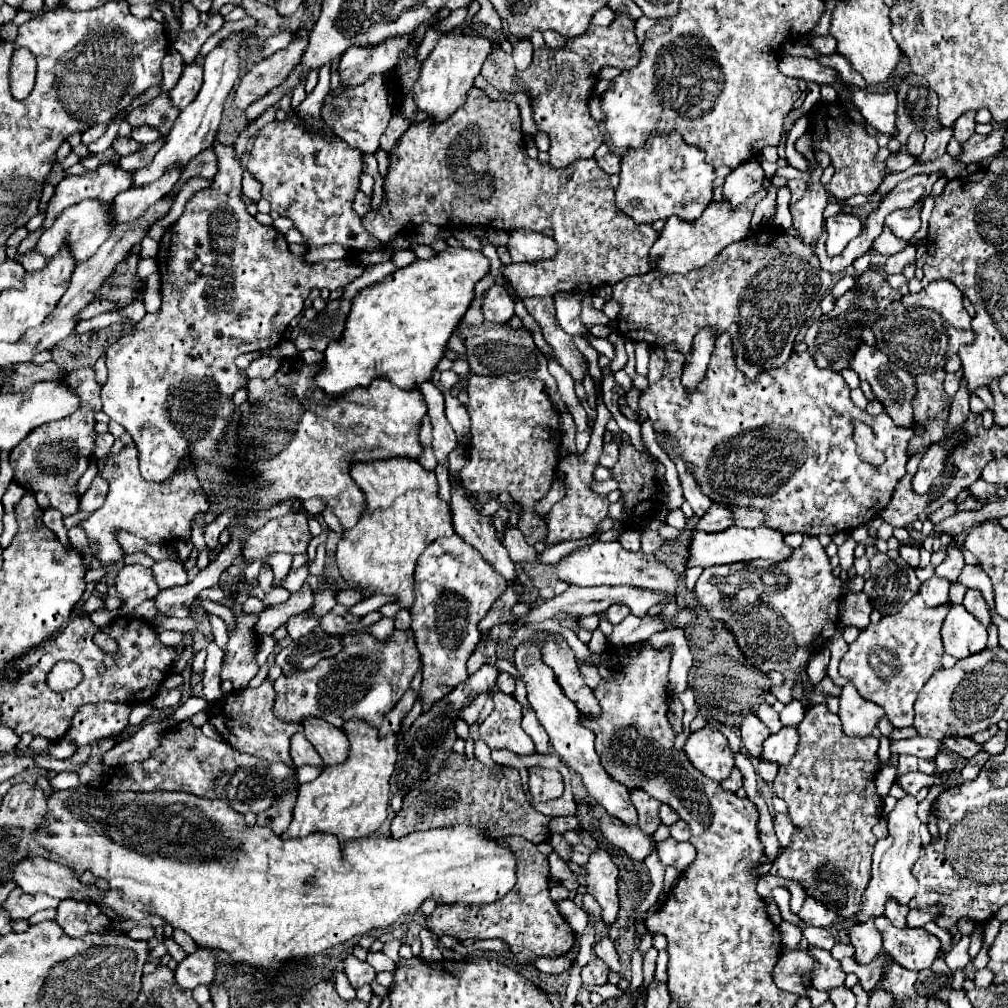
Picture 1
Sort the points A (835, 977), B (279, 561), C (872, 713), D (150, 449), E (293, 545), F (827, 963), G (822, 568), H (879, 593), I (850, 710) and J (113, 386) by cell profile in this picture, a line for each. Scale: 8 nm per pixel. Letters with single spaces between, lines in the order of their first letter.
A F
B
C I
D J
E
G
H

